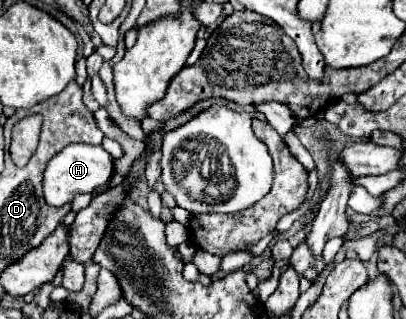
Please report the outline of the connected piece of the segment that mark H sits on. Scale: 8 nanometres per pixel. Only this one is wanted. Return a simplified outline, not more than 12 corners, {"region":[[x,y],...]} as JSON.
{"region":[[71,144],[43,172],[43,198],[63,206],[113,172],[103,146]]}

